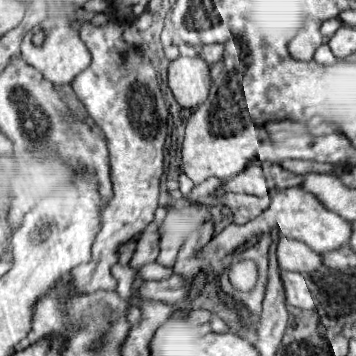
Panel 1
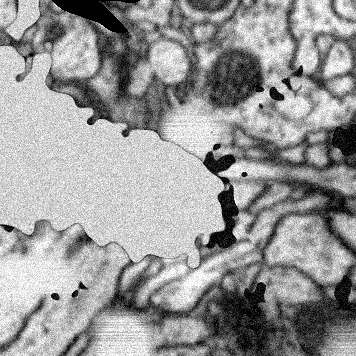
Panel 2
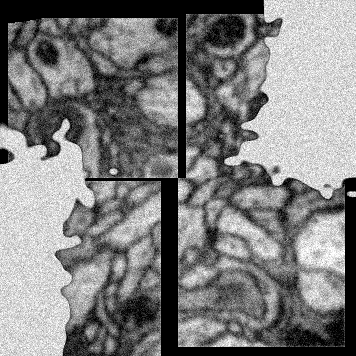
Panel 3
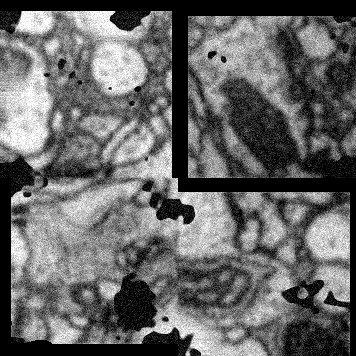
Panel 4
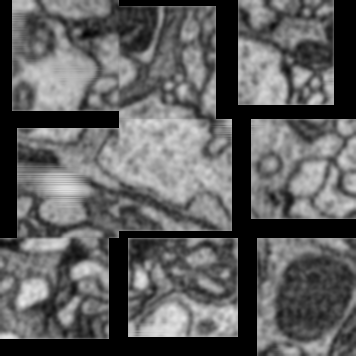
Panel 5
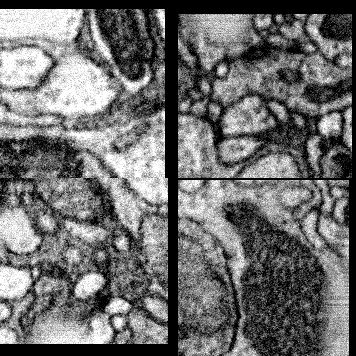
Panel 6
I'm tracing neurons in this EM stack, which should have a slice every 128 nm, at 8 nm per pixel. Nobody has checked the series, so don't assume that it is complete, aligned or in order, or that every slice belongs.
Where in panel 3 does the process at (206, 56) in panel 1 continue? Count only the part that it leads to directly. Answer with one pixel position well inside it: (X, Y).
(223, 69)

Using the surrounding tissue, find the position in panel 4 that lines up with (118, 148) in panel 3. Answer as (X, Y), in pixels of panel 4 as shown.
(84, 124)

